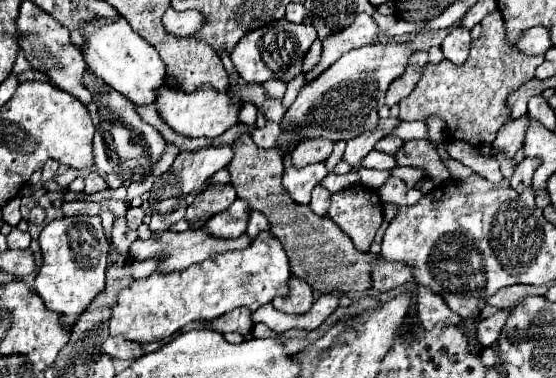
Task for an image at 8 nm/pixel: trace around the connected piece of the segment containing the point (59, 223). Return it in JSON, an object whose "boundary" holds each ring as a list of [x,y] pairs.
{"boundary":[[[64,217],[64,219],[54,219],[50,221],[42,233],[40,233],[40,247],[44,253],[44,265],[34,281],[34,291],[42,297],[44,305],[60,315],[62,327],[66,331],[70,331],[74,327],[74,323],[78,321],[78,317],[90,307],[90,303],[94,301],[94,297],[98,293],[104,291],[104,271],[108,267],[106,255],[108,255],[108,241],[104,237],[102,225],[100,225],[100,217]]]}

